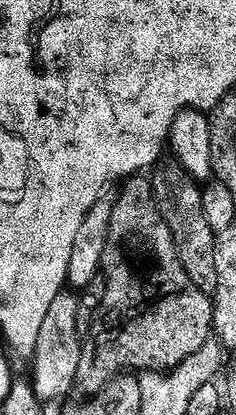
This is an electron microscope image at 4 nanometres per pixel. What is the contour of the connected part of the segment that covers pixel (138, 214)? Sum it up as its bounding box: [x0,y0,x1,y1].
[83,174,213,394]

